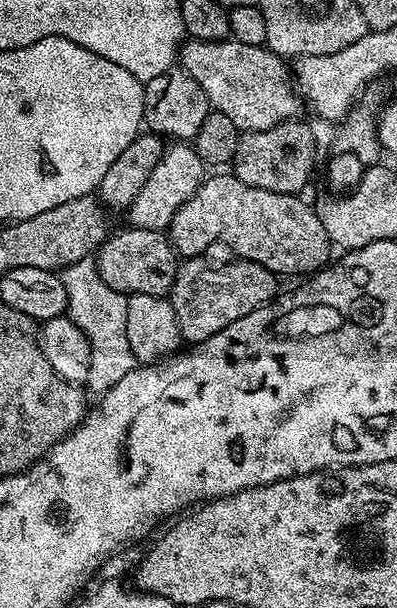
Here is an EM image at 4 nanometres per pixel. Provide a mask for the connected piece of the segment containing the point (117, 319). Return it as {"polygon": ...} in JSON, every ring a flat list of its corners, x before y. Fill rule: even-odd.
{"polygon":[[91,256,66,266,60,271,59,277,64,290,68,292,67,316,88,336,89,364,86,385,91,392,93,390,100,396,137,365,127,339,127,296,103,283,97,272,96,259]]}

